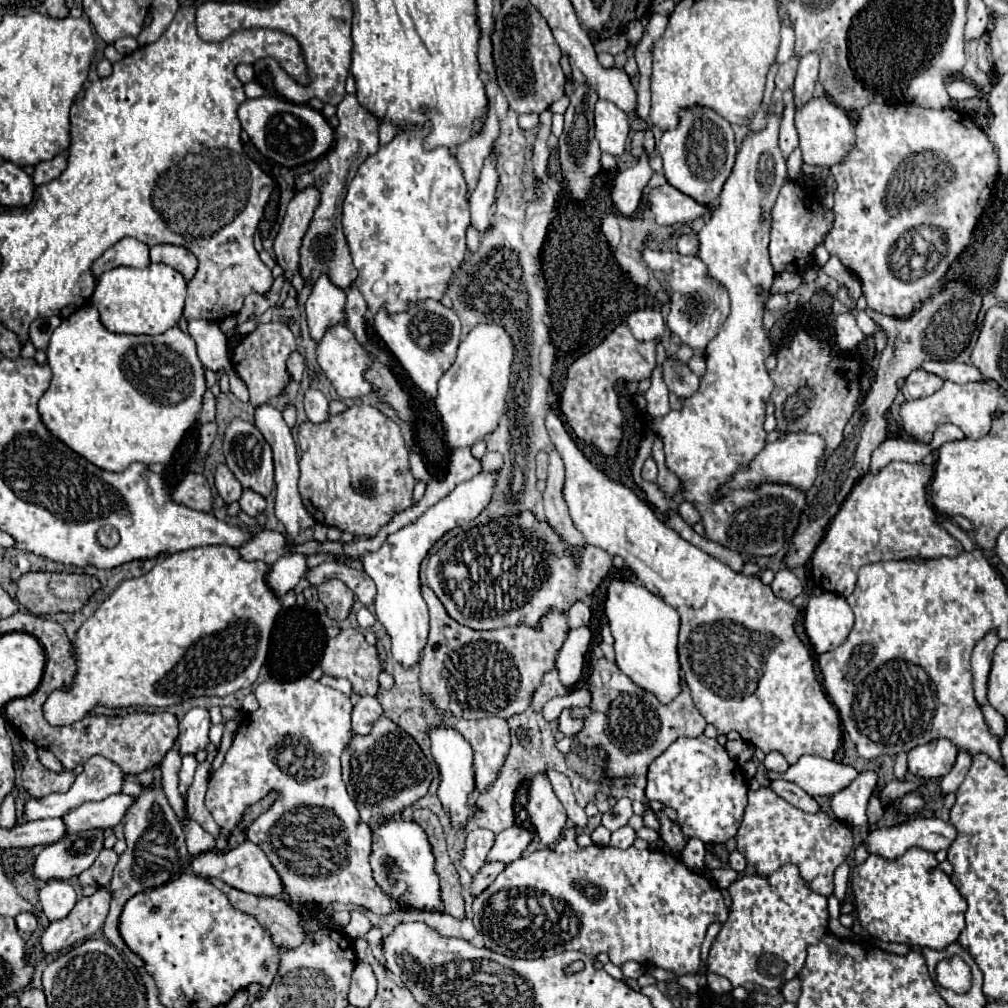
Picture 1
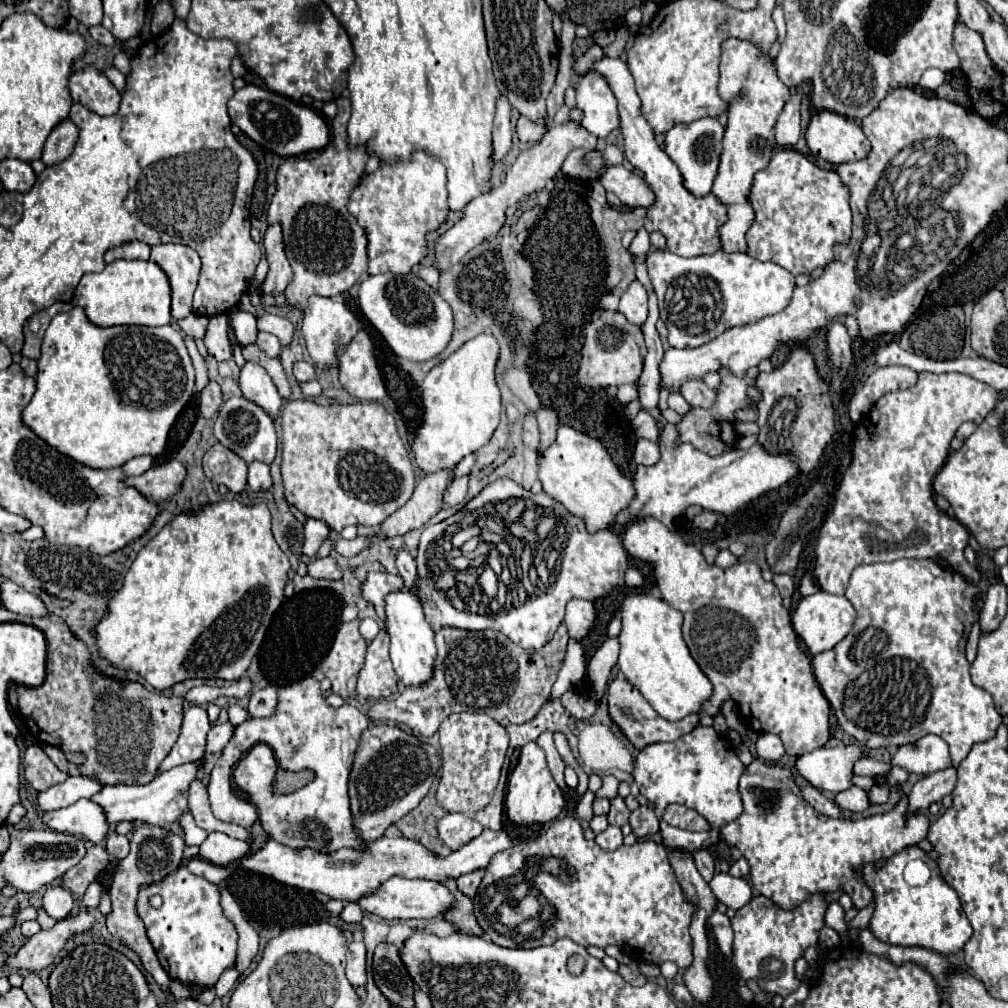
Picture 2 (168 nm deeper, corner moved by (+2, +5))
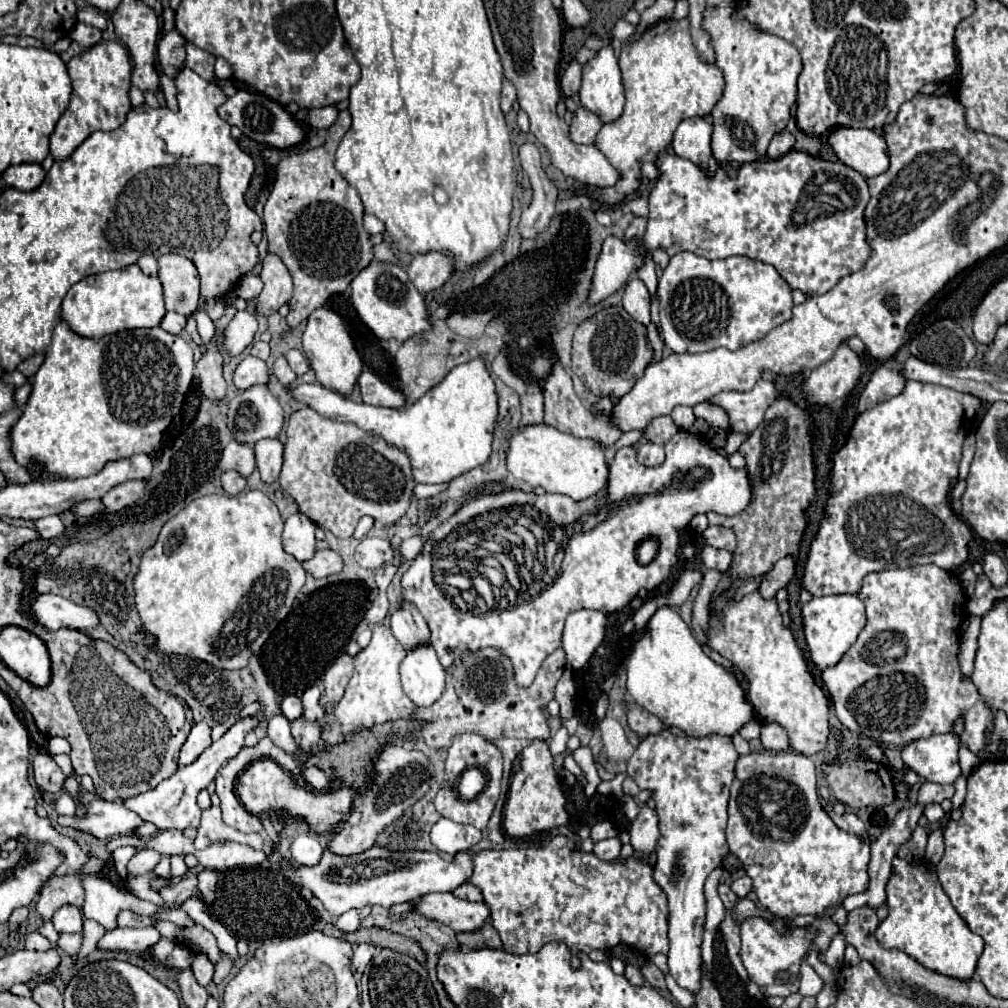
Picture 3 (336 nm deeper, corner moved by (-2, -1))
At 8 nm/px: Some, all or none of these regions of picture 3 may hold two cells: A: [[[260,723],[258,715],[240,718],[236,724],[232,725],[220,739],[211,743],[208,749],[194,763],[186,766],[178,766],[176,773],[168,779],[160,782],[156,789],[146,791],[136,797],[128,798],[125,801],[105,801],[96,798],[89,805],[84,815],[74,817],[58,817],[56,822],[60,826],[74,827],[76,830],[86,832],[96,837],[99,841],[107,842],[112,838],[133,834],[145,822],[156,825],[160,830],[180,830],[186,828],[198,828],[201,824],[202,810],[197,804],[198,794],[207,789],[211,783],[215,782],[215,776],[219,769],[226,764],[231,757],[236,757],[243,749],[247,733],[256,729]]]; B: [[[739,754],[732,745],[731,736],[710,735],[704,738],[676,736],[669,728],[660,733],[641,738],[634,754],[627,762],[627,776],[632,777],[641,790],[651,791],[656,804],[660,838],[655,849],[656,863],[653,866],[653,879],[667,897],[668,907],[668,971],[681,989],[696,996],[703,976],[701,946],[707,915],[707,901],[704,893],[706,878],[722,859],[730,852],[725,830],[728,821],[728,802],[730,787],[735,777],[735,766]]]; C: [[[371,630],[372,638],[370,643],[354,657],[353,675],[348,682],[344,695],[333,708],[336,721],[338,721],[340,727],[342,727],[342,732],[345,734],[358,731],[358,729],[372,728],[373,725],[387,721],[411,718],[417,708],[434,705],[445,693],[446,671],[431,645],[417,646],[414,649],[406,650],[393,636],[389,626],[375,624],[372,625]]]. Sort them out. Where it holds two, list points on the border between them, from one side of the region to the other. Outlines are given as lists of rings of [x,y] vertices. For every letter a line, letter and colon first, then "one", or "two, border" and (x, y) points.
A: two, border (123, 801), (133, 811), (144, 822)
B: one
C: two, border (407, 650), (399, 664), (400, 684), (403, 693), (416, 708)

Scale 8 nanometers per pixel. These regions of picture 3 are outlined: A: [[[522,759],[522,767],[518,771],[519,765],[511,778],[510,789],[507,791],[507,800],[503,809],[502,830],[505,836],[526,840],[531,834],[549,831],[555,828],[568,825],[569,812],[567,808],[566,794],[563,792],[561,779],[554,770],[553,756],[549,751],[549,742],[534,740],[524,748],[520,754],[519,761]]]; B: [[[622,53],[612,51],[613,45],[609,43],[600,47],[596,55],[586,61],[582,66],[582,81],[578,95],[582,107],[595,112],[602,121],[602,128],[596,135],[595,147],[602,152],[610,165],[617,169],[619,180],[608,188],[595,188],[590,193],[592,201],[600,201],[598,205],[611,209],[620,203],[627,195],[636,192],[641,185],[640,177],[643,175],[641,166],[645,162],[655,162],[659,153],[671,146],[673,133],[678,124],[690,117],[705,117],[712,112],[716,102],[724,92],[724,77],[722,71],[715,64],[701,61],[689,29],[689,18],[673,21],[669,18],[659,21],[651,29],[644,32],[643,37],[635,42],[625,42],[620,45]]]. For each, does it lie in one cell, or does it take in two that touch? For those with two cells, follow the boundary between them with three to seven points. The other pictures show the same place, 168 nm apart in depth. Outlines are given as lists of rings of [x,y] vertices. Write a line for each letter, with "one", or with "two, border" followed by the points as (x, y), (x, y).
A: one
B: two, border (618, 53), (618, 65), (625, 100), (620, 114), (613, 120), (603, 124)

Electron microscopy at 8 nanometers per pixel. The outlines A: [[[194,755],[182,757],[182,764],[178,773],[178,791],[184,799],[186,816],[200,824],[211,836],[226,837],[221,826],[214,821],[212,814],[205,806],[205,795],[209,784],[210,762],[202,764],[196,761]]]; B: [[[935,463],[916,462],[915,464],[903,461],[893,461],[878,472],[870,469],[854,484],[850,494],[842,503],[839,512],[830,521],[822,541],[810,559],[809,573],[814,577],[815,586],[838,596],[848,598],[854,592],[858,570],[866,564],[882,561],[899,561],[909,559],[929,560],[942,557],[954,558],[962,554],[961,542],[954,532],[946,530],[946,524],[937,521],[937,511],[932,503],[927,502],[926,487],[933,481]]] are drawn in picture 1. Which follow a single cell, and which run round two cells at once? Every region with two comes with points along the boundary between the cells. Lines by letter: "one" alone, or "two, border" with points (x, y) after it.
A: two, border (198, 763), (192, 783), (186, 790), (186, 809)
B: one

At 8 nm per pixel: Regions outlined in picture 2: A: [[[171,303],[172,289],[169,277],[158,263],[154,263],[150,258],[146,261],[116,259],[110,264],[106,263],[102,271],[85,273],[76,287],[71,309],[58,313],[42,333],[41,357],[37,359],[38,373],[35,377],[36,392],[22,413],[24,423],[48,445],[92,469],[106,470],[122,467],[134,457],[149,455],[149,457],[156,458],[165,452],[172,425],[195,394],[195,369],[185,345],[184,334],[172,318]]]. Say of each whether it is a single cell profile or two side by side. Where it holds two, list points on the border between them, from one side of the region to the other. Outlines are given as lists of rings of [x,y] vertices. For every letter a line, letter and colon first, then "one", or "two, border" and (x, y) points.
A: two, border (72, 305), (78, 305), (95, 324), (100, 326), (119, 324), (155, 326), (173, 323)

